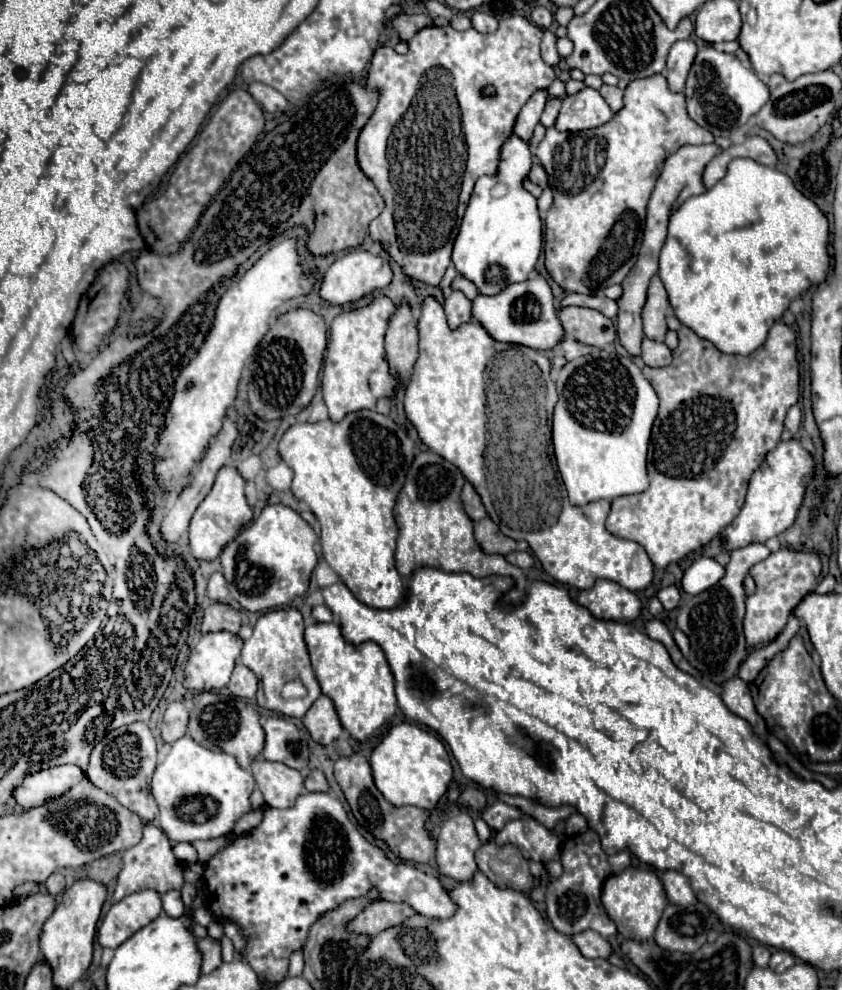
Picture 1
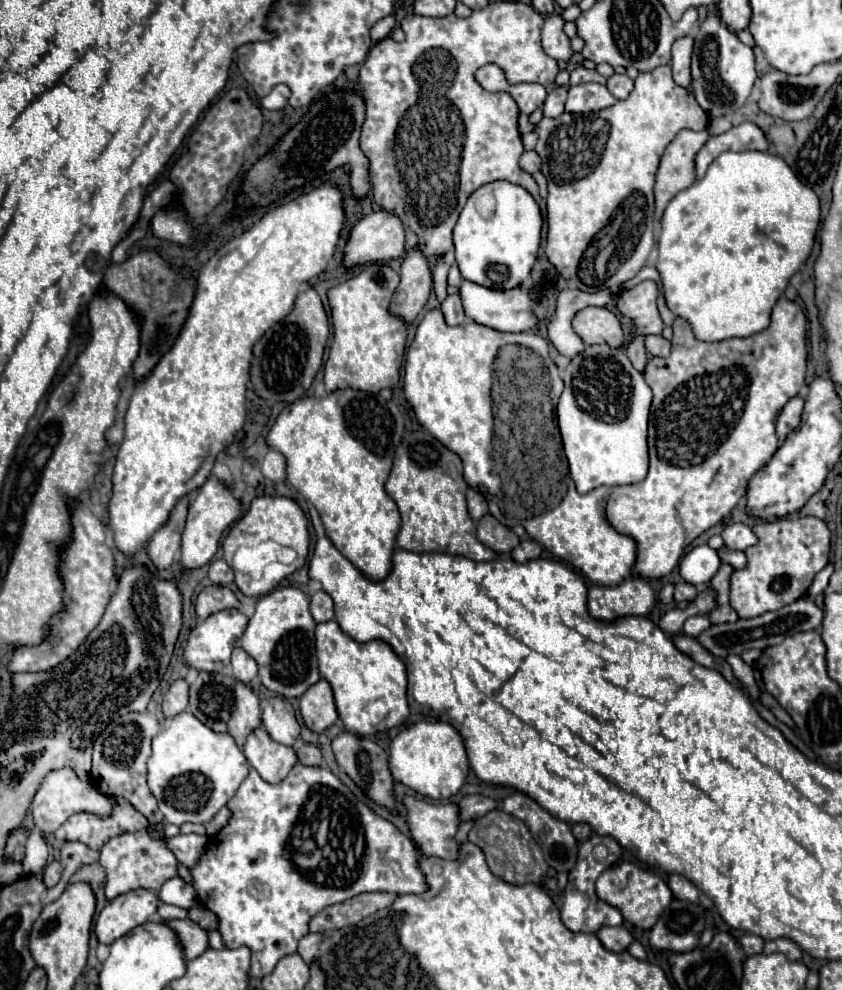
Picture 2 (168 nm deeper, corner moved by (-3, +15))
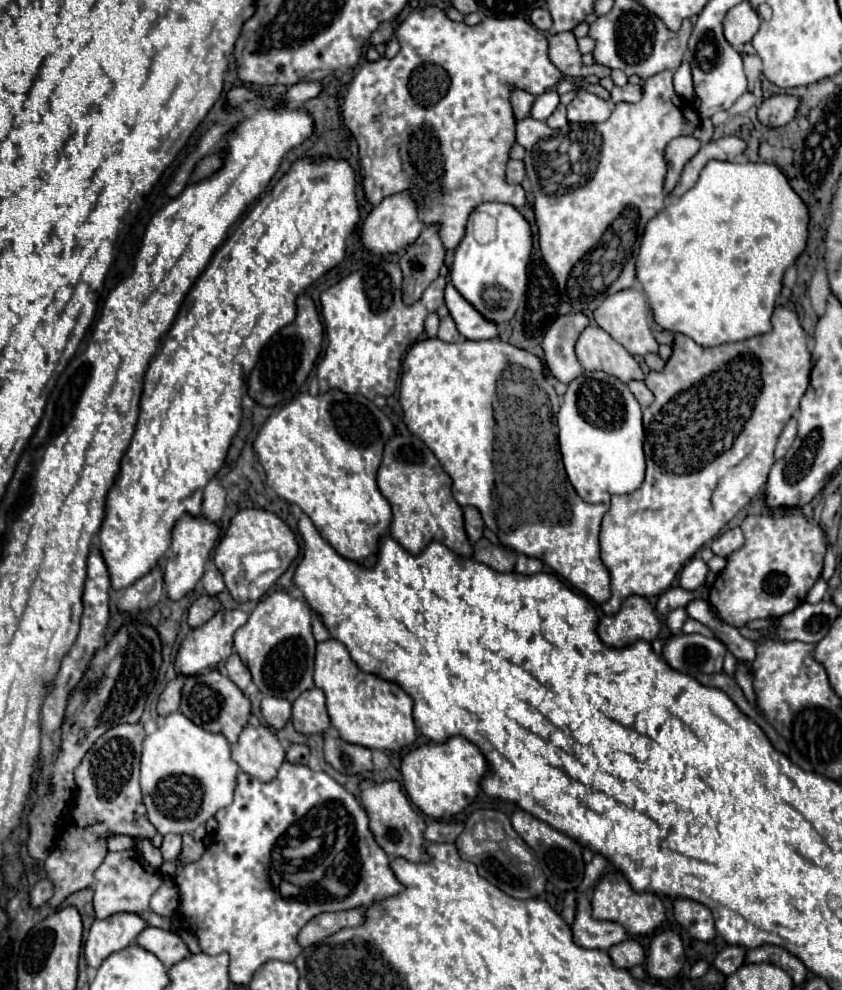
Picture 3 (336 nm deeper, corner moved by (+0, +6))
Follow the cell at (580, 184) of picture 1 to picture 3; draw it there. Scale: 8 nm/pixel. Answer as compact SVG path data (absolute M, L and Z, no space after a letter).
M662 70L644 80L642 100L636 104L616 104L610 118L600 124L570 124L562 130L554 130L534 118L524 118L516 124L516 142L526 148L524 166L534 192L540 252L558 282L558 290L562 290L562 298L578 312L590 314L606 296L634 286L634 262L642 230L666 204L664 148L672 138L692 134L700 124L698 112L674 92L672 76L672 70Z

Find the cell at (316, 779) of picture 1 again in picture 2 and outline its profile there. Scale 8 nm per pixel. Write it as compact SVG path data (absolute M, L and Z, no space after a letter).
M303 743L297 749L297 757L299 757L299 763L303 763L307 767L319 767L321 761L323 761L321 751L315 745L309 745L309 743Z

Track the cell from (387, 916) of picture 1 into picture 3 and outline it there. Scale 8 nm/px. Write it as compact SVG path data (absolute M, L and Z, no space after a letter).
M344 910L344 912L326 912L314 916L300 932L298 932L298 944L302 948L312 946L314 942L320 942L322 938L328 938L330 934L338 932L340 928L348 926L360 926L364 922L364 910Z

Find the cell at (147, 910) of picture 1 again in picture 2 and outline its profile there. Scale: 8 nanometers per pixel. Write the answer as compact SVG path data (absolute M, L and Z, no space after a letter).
M133 889L111 899L95 921L99 943L111 945L129 929L143 925L159 907L159 897L149 889Z

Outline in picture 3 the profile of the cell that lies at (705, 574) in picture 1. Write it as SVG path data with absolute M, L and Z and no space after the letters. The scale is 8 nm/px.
M692 558L684 564L680 572L680 586L686 590L698 590L698 586L704 584L708 574L708 566L700 558Z

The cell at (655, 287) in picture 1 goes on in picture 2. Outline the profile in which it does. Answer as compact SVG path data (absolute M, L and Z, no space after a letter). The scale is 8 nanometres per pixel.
M643 281L635 285L633 289L623 289L617 307L621 313L625 313L633 327L643 333L661 333L663 321L657 309L657 297L659 297L659 287L655 281Z

